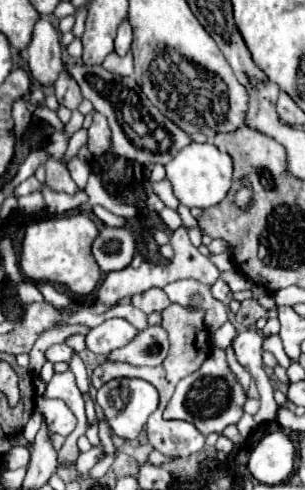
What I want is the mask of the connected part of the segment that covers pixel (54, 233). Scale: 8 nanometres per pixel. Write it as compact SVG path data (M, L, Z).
M85 213L31 223L25 231L19 267L31 281L59 283L69 287L75 295L87 295L93 291L93 287L97 287L101 279L101 269L91 255L91 245L97 235L97 225Z

